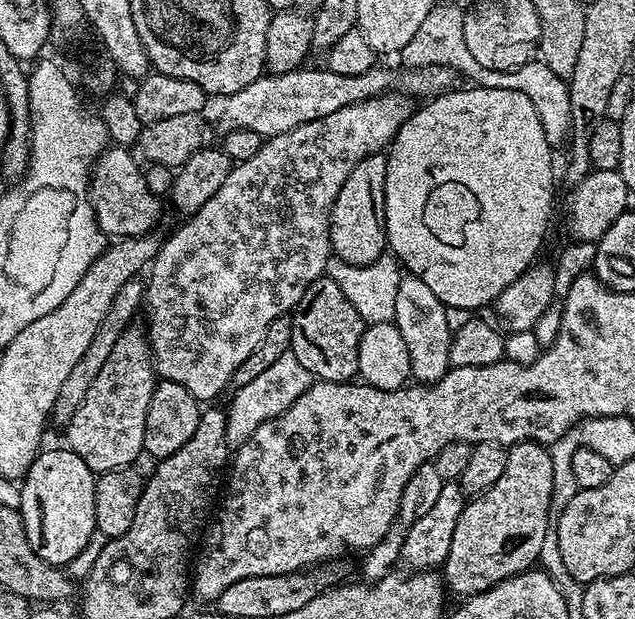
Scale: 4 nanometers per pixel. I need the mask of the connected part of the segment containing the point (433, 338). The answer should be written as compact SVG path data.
M405 273L399 280L394 312L393 323L398 328L410 356L411 377L420 384L440 380L452 366L450 346L453 331L448 318L449 309L420 278Z

